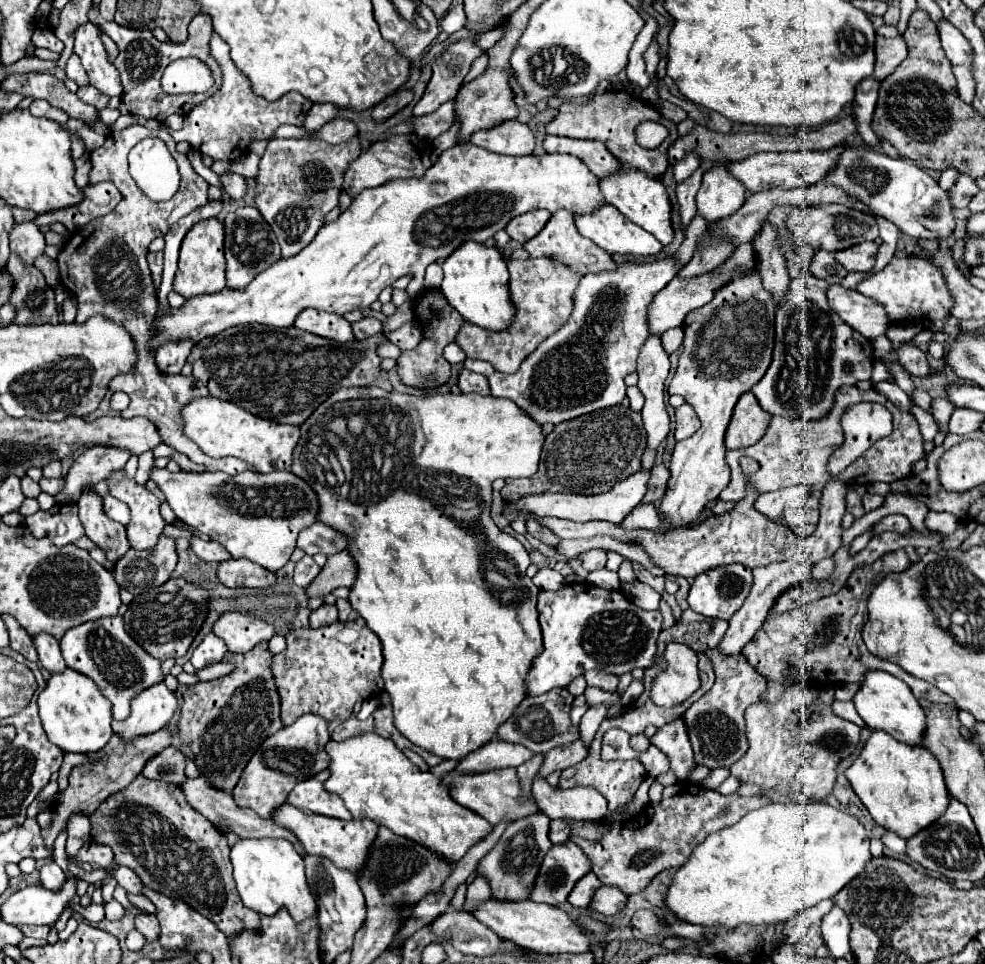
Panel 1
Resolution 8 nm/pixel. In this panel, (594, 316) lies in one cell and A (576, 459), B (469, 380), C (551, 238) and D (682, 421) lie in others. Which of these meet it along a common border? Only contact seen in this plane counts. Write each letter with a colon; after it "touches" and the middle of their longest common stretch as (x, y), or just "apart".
A: touches (587, 413)
B: touches (489, 385)
C: touches (599, 272)
D: apart

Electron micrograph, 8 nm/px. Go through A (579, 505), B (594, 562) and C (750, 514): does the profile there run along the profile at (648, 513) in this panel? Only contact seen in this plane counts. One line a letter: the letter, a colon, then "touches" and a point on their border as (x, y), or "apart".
A: touches (631, 511)
B: apart
C: touches (638, 528)

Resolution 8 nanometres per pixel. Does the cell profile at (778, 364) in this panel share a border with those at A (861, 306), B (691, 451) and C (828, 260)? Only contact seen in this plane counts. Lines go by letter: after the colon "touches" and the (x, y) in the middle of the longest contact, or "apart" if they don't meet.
A: touches (841, 318)
B: touches (772, 349)
C: touches (817, 277)

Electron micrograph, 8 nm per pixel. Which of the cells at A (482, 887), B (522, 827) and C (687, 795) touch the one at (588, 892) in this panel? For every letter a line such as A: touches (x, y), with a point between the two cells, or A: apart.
A: apart
B: apart
C: touches (597, 877)

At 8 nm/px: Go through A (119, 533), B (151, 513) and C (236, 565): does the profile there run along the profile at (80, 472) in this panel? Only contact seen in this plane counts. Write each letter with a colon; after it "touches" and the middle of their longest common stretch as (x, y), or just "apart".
A: touches (82, 492)
B: touches (114, 472)
C: apart

